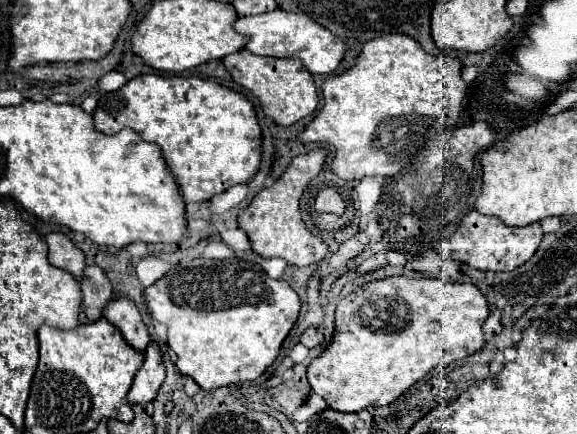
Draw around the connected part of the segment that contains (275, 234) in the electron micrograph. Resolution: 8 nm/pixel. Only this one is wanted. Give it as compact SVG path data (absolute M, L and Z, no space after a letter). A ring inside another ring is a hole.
M315 148L307 154L293 158L293 162L283 172L283 176L271 188L265 188L259 194L255 194L251 204L239 214L237 224L249 236L249 242L255 254L263 258L283 258L293 266L311 266L325 258L327 246L323 244L321 238L313 236L307 230L299 214L299 198L305 186L321 172L325 158L327 158L327 152L323 148Z

